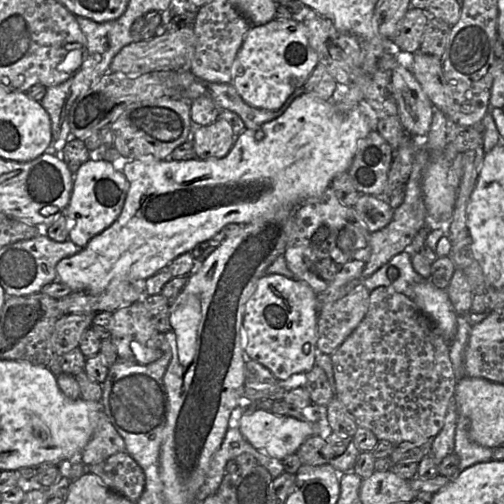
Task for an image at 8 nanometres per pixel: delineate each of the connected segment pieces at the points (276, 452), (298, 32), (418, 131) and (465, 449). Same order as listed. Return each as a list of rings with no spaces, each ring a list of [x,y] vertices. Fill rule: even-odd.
[[[260,409],[250,415],[241,415],[238,429],[255,449],[280,461],[296,453],[307,438],[318,435],[317,422],[277,416]]]
[[[273,19],[263,25],[252,25],[248,31],[233,63],[231,84],[250,106],[276,111],[296,89],[304,86],[318,63],[302,22]]]
[[[398,64],[391,71],[398,116],[407,134],[427,137],[433,119],[434,105],[423,91],[412,71]]]
[[[458,415],[455,432],[454,453],[460,459],[458,473],[461,473],[472,465],[491,461],[493,448],[481,446],[472,441],[469,436],[469,420]]]

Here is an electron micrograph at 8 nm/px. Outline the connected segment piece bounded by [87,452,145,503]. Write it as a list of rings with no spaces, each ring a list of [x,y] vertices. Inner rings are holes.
[[[126,452],[87,466],[87,472],[98,476],[112,491],[135,503],[145,488],[145,475],[137,462]]]

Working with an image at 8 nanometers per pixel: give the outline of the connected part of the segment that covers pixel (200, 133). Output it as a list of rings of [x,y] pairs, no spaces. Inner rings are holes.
[[[221,118],[196,129],[192,134],[196,159],[223,158],[233,147],[235,139],[231,126]]]

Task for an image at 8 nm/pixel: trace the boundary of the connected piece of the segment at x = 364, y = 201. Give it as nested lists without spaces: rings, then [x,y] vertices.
[[[361,195],[353,208],[357,222],[370,233],[386,227],[393,219],[394,209],[380,196]]]

